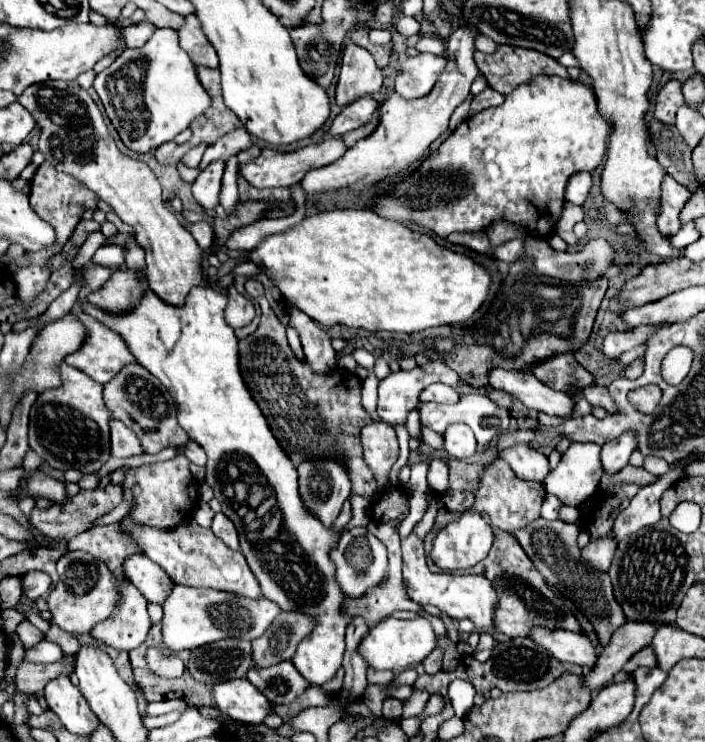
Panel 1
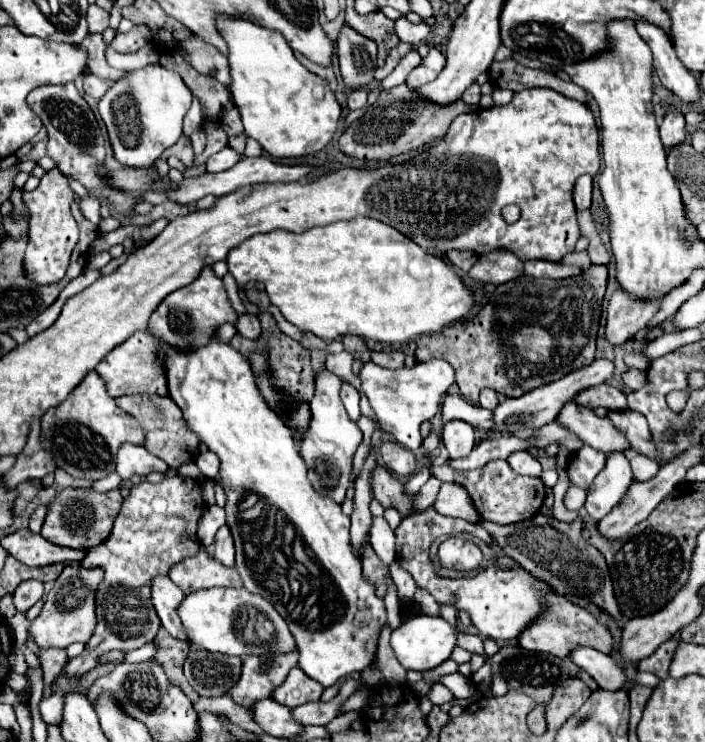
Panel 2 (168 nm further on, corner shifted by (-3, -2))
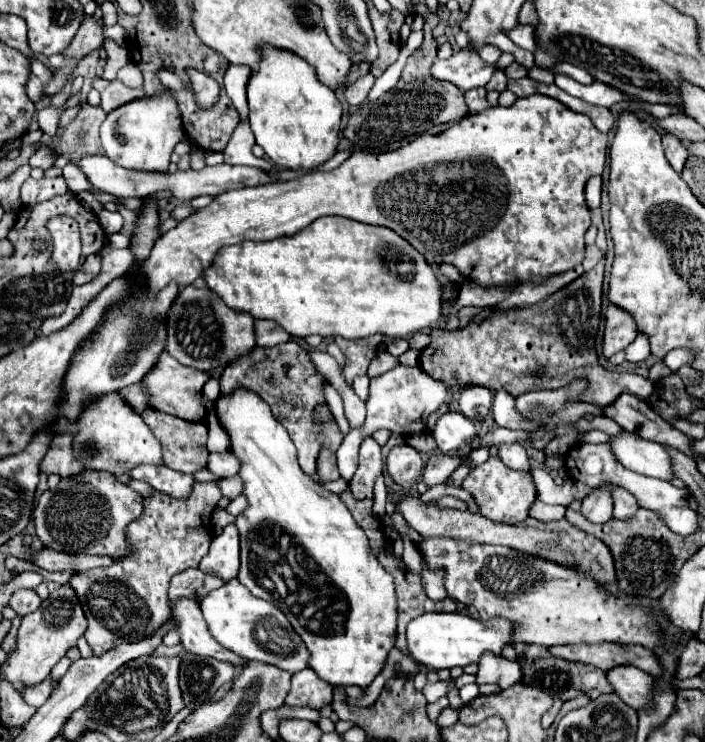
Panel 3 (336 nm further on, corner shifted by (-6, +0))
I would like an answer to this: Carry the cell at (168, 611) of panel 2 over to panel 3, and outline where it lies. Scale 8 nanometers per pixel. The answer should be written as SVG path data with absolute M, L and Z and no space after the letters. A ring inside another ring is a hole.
M179 599L171 603L171 615L175 617L175 631L181 637L181 645L187 653L213 657L219 661L229 661L233 665L245 665L245 659L237 657L235 653L223 649L209 633L207 623L201 617L201 609L197 601Z

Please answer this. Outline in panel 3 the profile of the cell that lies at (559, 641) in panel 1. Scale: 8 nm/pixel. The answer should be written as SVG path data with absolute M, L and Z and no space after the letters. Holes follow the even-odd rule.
M617 665L605 671L607 681L615 689L615 693L633 709L641 709L651 703L651 687L653 679L649 673L633 667L633 665Z

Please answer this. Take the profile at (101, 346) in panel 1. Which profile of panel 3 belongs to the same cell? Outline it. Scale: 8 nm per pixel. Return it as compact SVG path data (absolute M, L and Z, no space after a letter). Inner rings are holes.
M163 351L159 355L159 361L151 367L151 371L137 385L149 393L151 405L155 409L177 415L177 417L185 417L191 421L203 421L205 419L205 405L199 405L199 397L195 397L195 393L203 391L203 385L207 379L209 379L209 375L205 371L185 367L175 357L171 357L167 351Z

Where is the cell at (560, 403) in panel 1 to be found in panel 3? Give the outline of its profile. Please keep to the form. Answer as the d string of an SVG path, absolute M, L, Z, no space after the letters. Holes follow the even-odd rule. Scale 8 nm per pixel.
M621 431L609 439L609 447L619 463L635 473L665 481L673 477L667 451L659 443L641 439L637 433Z

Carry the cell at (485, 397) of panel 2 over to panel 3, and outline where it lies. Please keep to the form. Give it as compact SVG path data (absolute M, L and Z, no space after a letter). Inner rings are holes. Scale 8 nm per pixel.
M465 387L459 397L461 413L469 419L483 419L493 405L493 391L487 387Z

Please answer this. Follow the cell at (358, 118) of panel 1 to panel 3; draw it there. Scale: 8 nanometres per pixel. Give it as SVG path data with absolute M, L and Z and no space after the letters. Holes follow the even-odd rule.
M369 73L369 75L357 79L353 85L349 85L349 87L345 89L345 97L347 97L349 105L361 105L361 103L365 101L369 89L373 87L373 83L375 83L375 77Z

